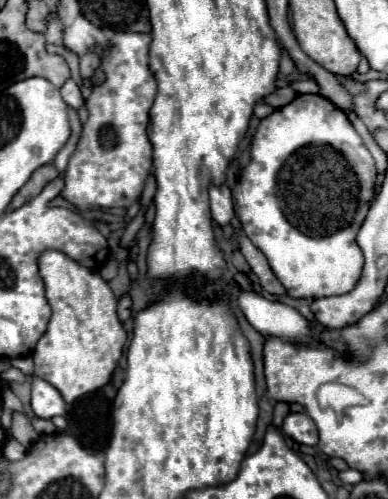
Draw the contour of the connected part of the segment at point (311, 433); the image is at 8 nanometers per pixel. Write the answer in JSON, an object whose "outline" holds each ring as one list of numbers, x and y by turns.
{"outline":[[289,413,283,421,283,429,297,443,317,445,317,441,319,441,317,425,313,423,313,419,307,413]]}

